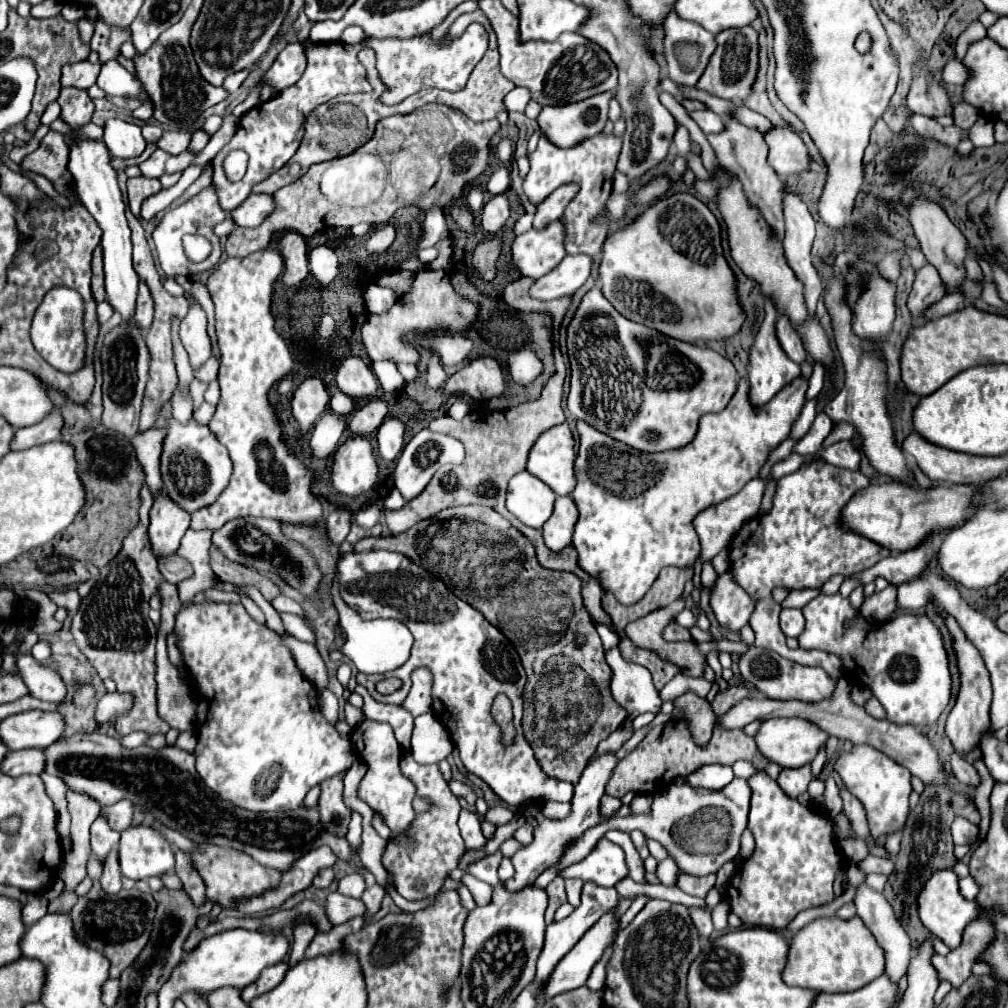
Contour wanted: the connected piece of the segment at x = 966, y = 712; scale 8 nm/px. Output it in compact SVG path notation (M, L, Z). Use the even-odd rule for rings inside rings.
M939 609L945 619L947 619L947 627L949 631L953 633L955 637L955 651L957 651L957 663L959 663L959 671L961 671L961 691L959 691L959 697L957 697L957 703L955 707L951 709L949 717L947 717L947 725L945 725L945 733L947 737L951 739L953 743L953 749L959 757L967 757L971 755L975 749L979 749L979 743L983 739L983 735L989 733L991 729L991 717L989 717L989 709L991 709L991 695L993 695L993 689L991 689L991 677L989 677L989 671L979 655L979 651L975 651L973 643L963 635L961 627L957 625L957 621L945 613L943 609Z

